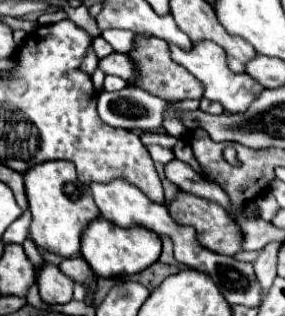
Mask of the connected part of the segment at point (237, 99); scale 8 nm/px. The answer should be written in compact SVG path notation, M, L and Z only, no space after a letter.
M211 41L193 43L189 51L169 43L169 51L171 51L171 57L173 57L175 63L185 67L197 81L203 83L203 97L223 103L223 107L229 113L243 113L243 111L247 111L251 101L263 91L263 87L259 83L255 83L255 79L251 79L247 73L233 73L227 67L227 63L225 63L225 51L219 45L211 43Z

